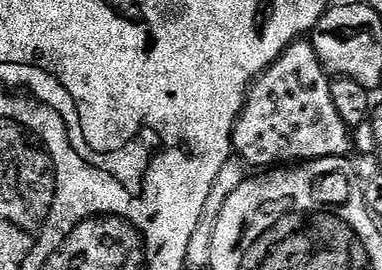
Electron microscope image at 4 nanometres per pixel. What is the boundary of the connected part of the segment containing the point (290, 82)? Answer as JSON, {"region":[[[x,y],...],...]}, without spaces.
{"region":[[[310,38],[290,43],[279,60],[251,84],[231,138],[234,154],[248,168],[259,167],[255,169],[350,156],[353,131],[341,121],[333,106],[330,84]]]}

